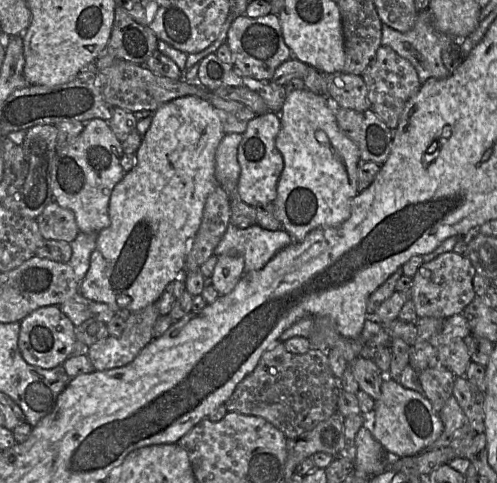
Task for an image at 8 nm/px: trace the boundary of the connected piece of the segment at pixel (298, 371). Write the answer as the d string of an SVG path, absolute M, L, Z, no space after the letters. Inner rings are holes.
M279 340L263 353L255 369L237 385L224 405L228 412L264 418L287 439L294 439L338 414L340 390L325 353L310 348L304 354L293 354Z

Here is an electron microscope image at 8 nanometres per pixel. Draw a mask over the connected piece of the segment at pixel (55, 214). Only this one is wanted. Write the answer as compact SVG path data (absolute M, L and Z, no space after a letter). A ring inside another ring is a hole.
M56 202L48 204L35 220L44 239L71 243L80 233L73 211Z

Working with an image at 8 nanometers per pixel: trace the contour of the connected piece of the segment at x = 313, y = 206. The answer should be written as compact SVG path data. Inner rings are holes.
M308 89L293 90L279 112L281 129L276 147L283 157L284 168L273 204L276 218L293 242L302 242L315 229L343 224L350 217L358 195L360 151L339 129L331 100Z

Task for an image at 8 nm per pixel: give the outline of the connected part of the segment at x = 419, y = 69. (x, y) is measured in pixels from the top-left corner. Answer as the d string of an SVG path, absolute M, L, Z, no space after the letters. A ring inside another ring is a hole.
M427 9L419 11L413 28L408 32L402 33L383 24L381 45L392 48L398 55L407 59L415 68L422 85L430 78L445 79L451 75L441 58L442 47L450 38L454 37L440 33L434 28L431 13Z

